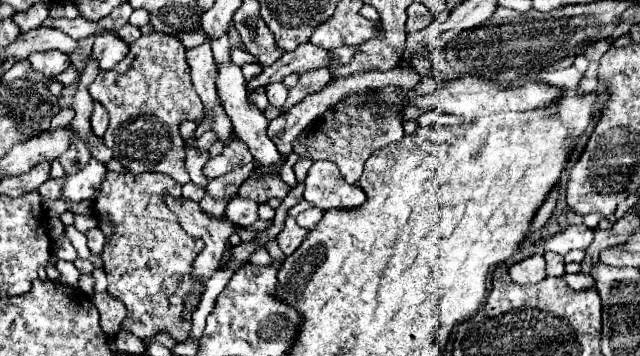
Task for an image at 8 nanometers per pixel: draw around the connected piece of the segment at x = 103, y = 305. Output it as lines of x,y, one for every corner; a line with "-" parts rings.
108,292
102,294
94,294
92,296
92,304
98,308
100,312
100,324
104,328
104,332
114,338
122,328
122,320
126,318
126,308
120,300
116,300
114,296
110,296

